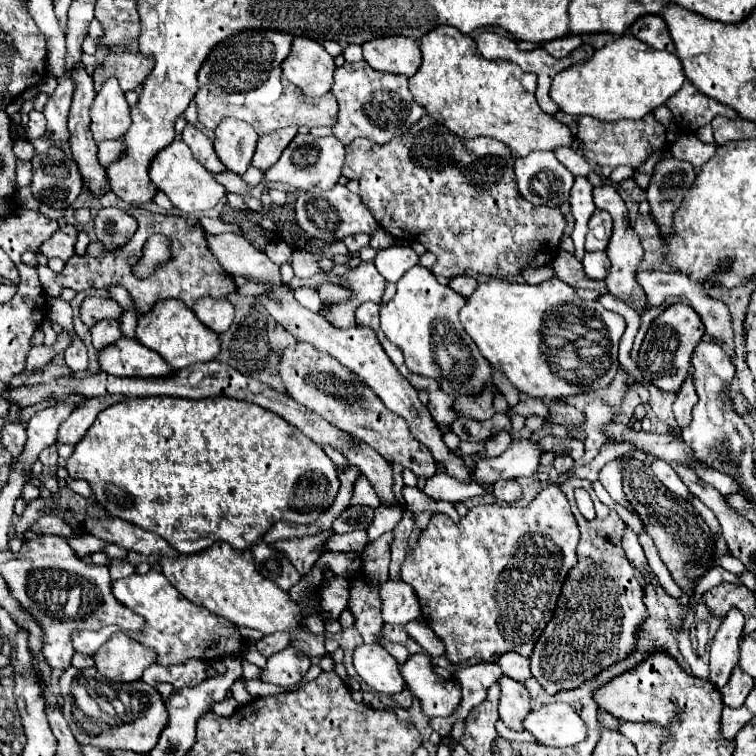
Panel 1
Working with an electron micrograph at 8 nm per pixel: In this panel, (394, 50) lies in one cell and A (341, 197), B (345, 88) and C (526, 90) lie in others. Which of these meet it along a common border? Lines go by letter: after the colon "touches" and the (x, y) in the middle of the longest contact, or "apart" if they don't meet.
A: apart
B: touches (383, 70)
C: touches (420, 61)

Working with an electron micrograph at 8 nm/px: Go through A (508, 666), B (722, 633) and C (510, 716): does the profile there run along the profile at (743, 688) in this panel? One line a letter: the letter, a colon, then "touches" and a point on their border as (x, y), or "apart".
A: apart
B: touches (729, 676)
C: apart

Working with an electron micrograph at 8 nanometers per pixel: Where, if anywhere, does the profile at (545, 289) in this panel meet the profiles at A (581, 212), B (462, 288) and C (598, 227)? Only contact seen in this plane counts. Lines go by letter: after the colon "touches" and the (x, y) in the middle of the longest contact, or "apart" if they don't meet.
A: apart
B: touches (473, 292)
C: apart

